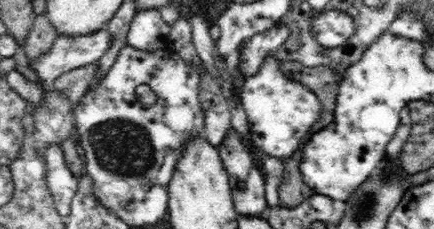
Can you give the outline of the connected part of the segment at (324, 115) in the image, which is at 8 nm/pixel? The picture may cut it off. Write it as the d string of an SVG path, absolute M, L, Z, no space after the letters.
M280 61L280 70L284 72L284 75L290 80L296 80L297 83L302 83L305 87L308 87L309 90L313 91L313 94L316 95L317 100L319 100L320 117L317 122L309 128L309 135L305 137L307 141L309 137L327 128L334 120L334 109L336 107L336 97L338 96L338 85L337 82L335 82L335 76L333 76L331 68L327 66L305 67L299 62Z

